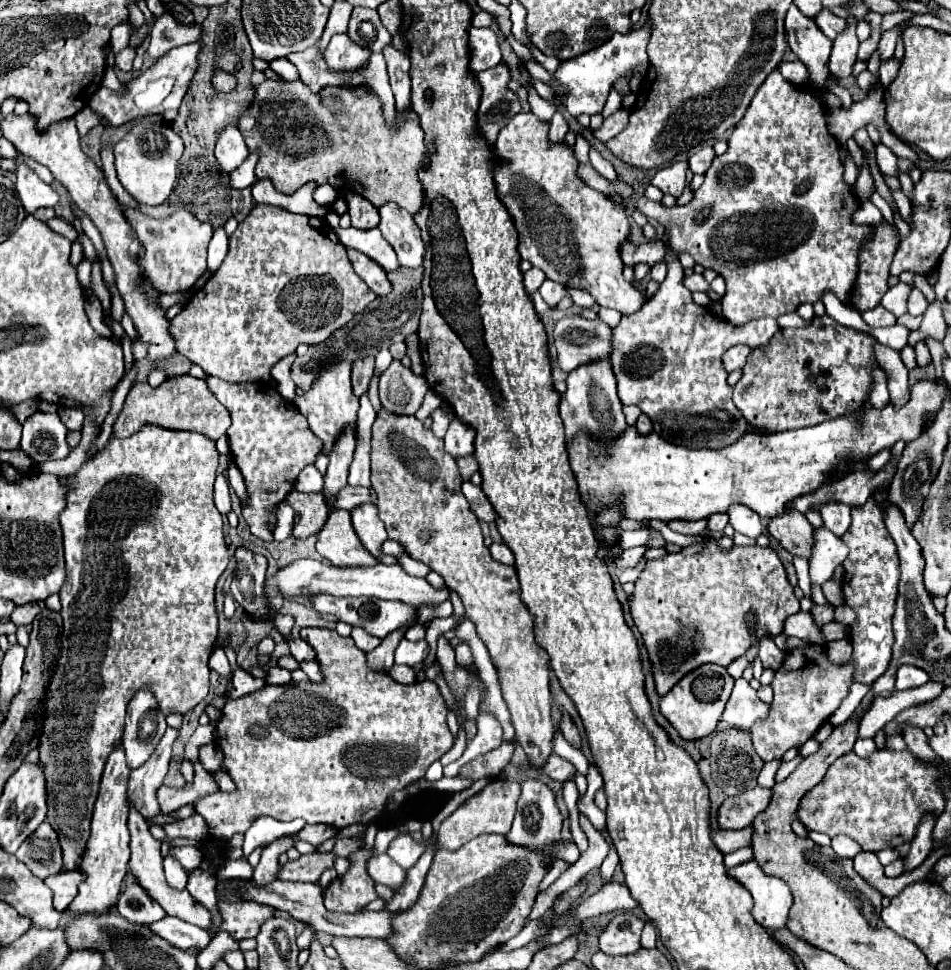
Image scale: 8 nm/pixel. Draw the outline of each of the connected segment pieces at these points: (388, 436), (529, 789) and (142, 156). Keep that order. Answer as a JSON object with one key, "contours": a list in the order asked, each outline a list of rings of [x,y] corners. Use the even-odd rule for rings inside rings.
{"contours":[[[[382,409],[372,427],[372,489],[378,495],[378,511],[380,519],[386,525],[388,539],[394,539],[402,545],[402,549],[416,561],[422,561],[432,571],[436,571],[446,587],[456,591],[466,607],[466,617],[476,625],[478,637],[490,651],[492,663],[500,675],[502,693],[512,713],[512,723],[516,729],[516,741],[522,745],[528,757],[528,765],[534,769],[542,769],[552,755],[554,747],[554,723],[550,719],[552,701],[548,689],[548,653],[536,643],[534,637],[534,619],[528,607],[520,599],[520,585],[514,567],[506,567],[496,563],[490,557],[488,547],[484,545],[484,535],[478,525],[476,515],[470,511],[466,497],[460,491],[462,477],[456,467],[454,457],[446,455],[442,447],[442,439],[438,439],[430,429],[424,429],[422,421],[414,415],[400,417]]],[[[528,779],[522,783],[522,795],[518,799],[518,809],[516,809],[516,817],[514,817],[514,823],[512,823],[512,829],[506,833],[506,841],[510,845],[518,845],[518,847],[526,847],[530,851],[544,851],[544,855],[548,857],[548,863],[552,865],[554,861],[562,859],[566,861],[568,865],[572,865],[578,857],[580,857],[580,851],[574,843],[566,843],[562,839],[562,813],[558,811],[556,807],[556,801],[554,801],[554,793],[540,781],[536,779]],[[522,817],[526,817],[524,821],[524,827],[522,827]]],[[[142,119],[114,145],[118,181],[140,205],[162,205],[174,189],[176,167],[182,151],[182,139],[170,129],[170,125],[164,121]]]]}

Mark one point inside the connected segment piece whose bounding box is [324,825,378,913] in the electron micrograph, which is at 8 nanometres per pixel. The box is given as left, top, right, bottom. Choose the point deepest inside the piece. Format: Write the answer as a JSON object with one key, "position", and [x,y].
{"position":[348,893]}

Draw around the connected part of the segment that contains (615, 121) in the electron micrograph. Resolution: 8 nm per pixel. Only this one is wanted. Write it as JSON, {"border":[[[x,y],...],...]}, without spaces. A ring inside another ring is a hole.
{"border":[[[620,109],[620,111],[616,111],[614,115],[606,117],[606,119],[604,119],[604,123],[602,123],[602,127],[592,131],[592,137],[594,137],[594,139],[598,139],[598,141],[606,141],[606,139],[610,139],[610,137],[618,135],[618,131],[622,131],[622,127],[626,127],[628,113],[630,113],[630,111]]]}

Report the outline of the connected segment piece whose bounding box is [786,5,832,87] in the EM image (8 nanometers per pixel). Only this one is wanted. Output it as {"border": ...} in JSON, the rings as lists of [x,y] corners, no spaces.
{"border":[[[790,5],[786,15],[786,35],[790,49],[808,67],[810,83],[822,87],[828,77],[828,57],[832,41],[818,29],[816,21],[802,15],[796,5]]]}

